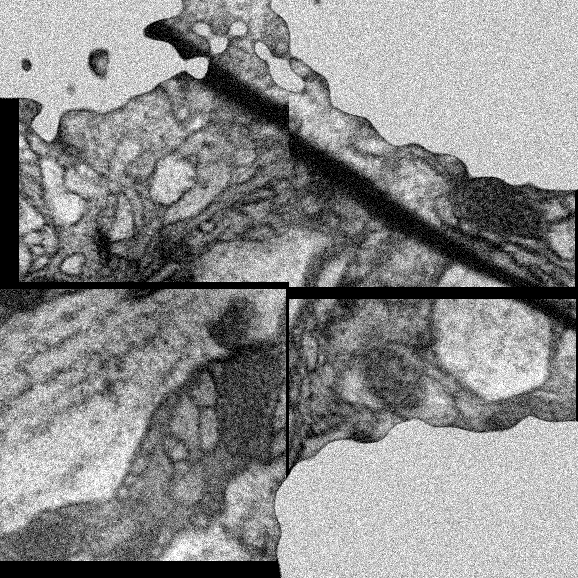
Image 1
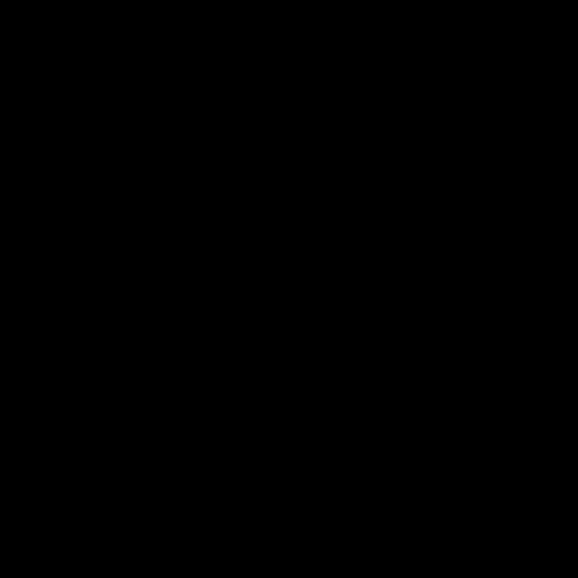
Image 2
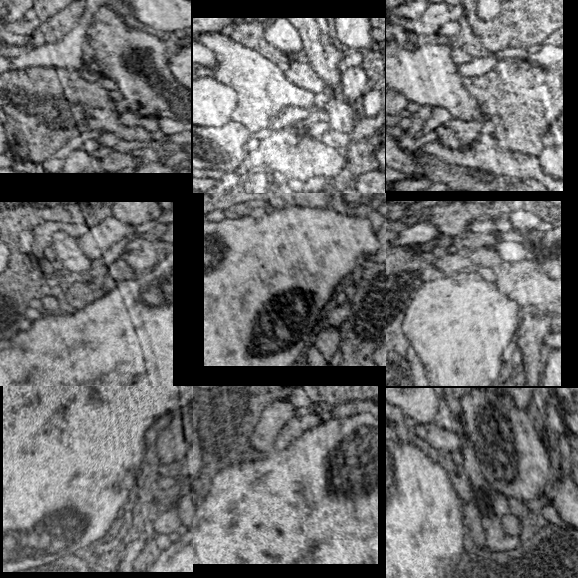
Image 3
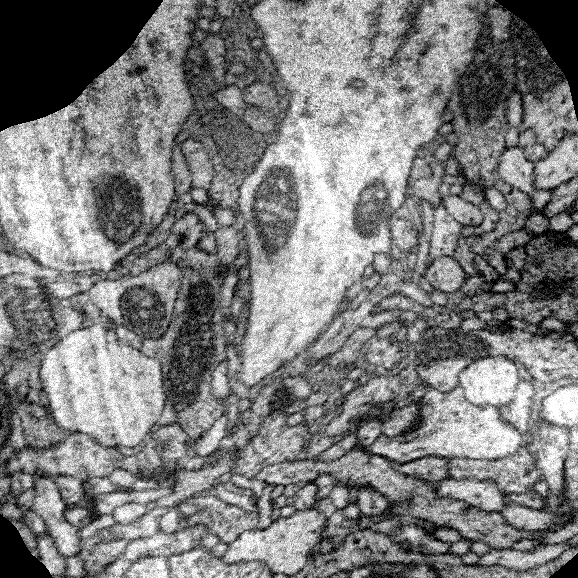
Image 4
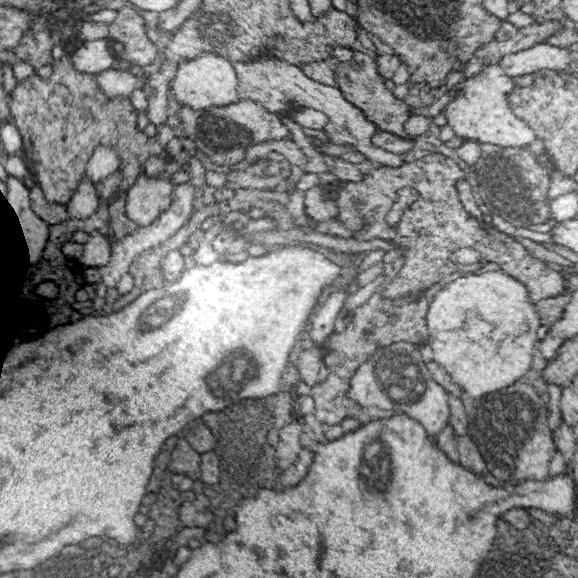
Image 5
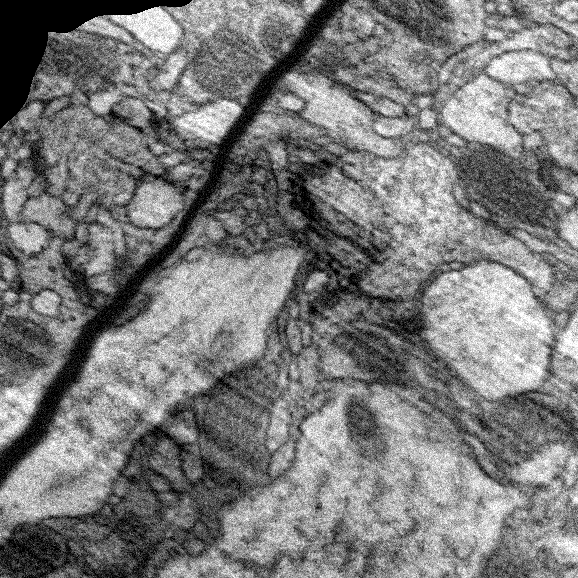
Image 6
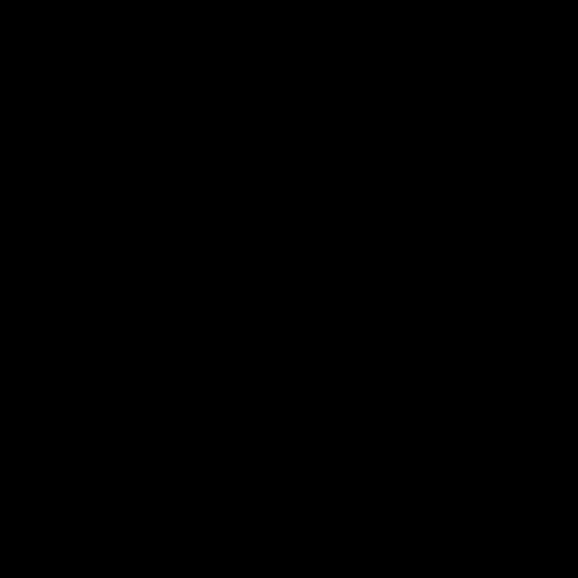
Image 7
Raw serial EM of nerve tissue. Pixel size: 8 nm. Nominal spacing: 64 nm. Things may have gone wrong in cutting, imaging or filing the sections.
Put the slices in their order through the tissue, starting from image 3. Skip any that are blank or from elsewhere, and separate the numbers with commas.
3, 4, 5, 1, 6

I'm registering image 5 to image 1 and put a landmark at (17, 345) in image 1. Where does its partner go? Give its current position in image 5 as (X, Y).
(30, 380)

